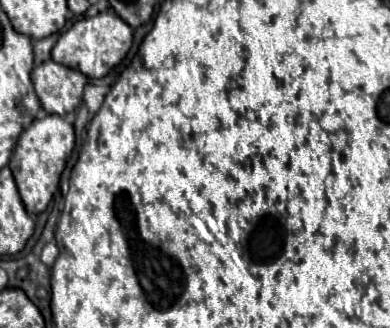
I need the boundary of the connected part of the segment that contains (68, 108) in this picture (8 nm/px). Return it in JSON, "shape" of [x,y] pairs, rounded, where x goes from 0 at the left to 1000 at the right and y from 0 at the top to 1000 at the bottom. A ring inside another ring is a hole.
{"shape":[[[128,180],[82,210],[82,253],[108,326],[123,345],[164,357],[210,314],[226,235],[200,210],[179,210]]]}

